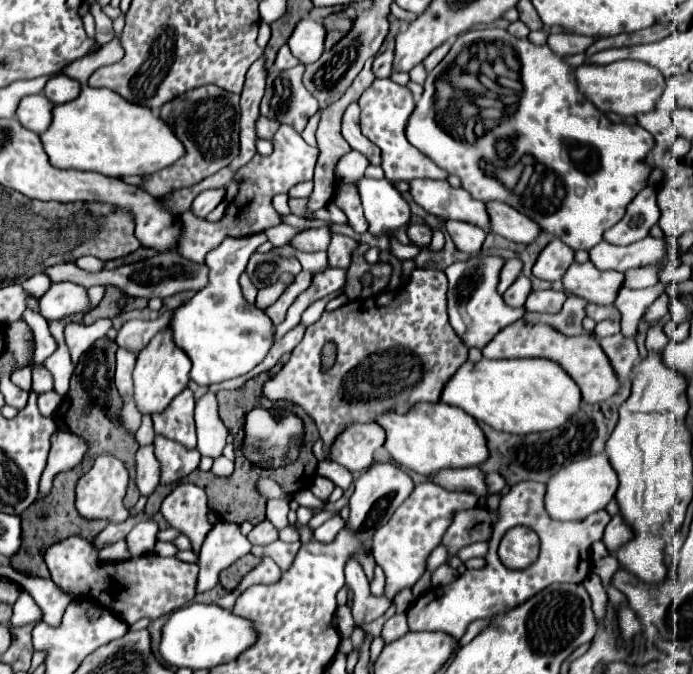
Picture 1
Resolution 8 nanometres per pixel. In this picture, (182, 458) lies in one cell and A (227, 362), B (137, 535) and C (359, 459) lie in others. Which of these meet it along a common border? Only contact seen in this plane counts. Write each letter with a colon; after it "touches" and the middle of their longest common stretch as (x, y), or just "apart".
A: apart
B: apart
C: apart

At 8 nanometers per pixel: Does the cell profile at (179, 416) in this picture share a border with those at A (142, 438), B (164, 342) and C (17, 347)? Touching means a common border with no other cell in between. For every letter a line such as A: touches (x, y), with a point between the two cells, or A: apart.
A: touches (152, 426)
B: touches (169, 404)
C: apart

